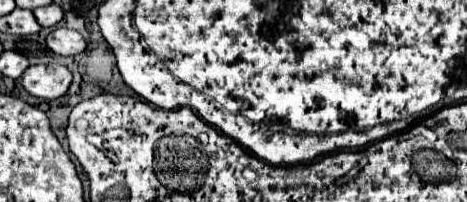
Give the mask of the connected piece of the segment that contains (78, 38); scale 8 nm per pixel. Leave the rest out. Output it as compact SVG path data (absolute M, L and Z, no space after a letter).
M66 27L54 29L46 37L46 43L48 43L52 53L64 55L64 57L66 55L78 55L86 49L86 39L78 31L72 31L72 29L66 29Z

